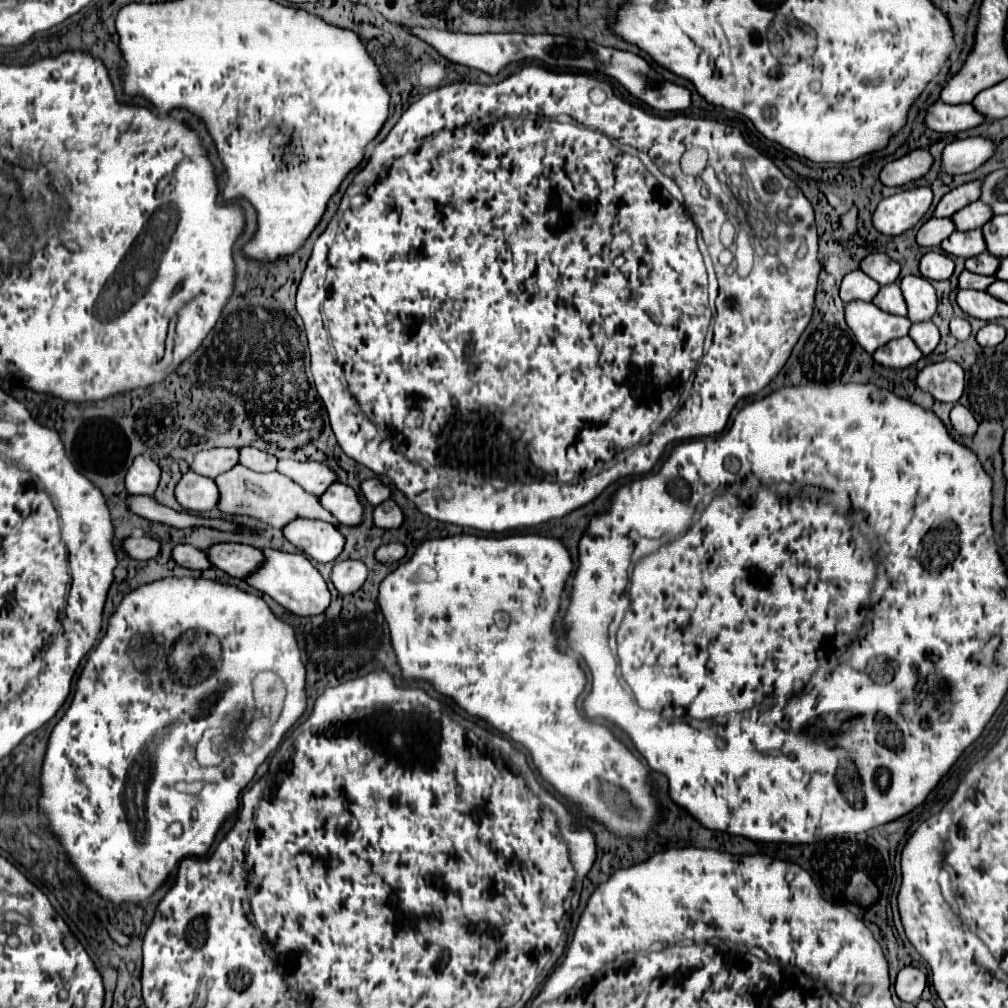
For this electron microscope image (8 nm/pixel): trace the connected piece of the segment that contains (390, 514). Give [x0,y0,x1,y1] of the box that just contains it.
[372,499,404,529]

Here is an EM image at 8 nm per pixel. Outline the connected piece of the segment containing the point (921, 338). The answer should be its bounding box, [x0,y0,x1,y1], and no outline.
[908,321,940,355]

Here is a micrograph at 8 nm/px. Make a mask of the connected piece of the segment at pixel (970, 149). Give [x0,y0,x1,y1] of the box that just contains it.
[942,137,994,175]

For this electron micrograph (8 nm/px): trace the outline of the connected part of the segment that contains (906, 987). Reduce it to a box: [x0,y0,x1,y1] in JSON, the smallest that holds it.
[896,967,926,1003]

